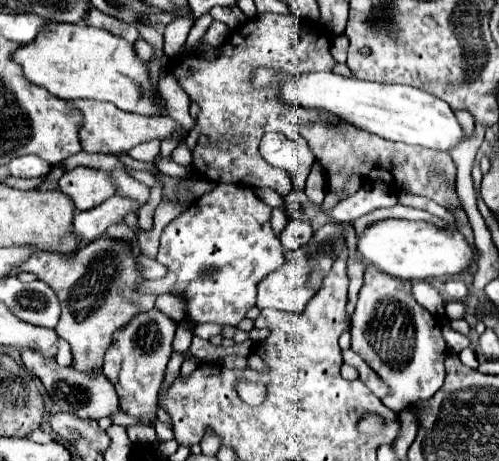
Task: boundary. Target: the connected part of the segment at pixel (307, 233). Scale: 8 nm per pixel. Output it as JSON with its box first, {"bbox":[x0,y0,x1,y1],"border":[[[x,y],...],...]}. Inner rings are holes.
{"bbox":[279,219,313,251],"border":[[[289,219],[287,227],[281,231],[279,239],[281,239],[281,245],[285,251],[293,251],[301,245],[307,245],[309,239],[313,235],[313,229],[309,225],[309,221],[303,221],[303,219]]]}

